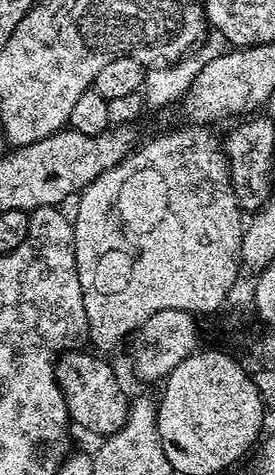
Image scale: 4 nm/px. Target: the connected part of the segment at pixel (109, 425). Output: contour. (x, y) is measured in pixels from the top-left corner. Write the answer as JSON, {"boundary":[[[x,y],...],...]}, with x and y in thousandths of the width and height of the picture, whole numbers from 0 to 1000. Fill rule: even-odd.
{"boundary":[[[247,735],[200,758],[200,798],[229,823],[244,844],[244,872],[273,882],[316,907],[356,920],[385,920],[425,912],[462,884],[469,832],[447,825],[418,781],[356,745],[313,747],[291,735]]]}

